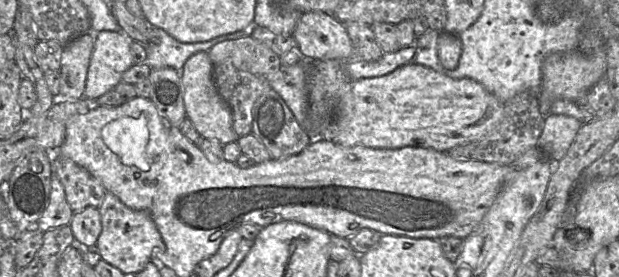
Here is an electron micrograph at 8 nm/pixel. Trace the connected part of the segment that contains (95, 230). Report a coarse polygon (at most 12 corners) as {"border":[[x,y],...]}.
{"border":[[99,209],[75,212],[69,226],[75,245],[95,246],[102,231]]}

